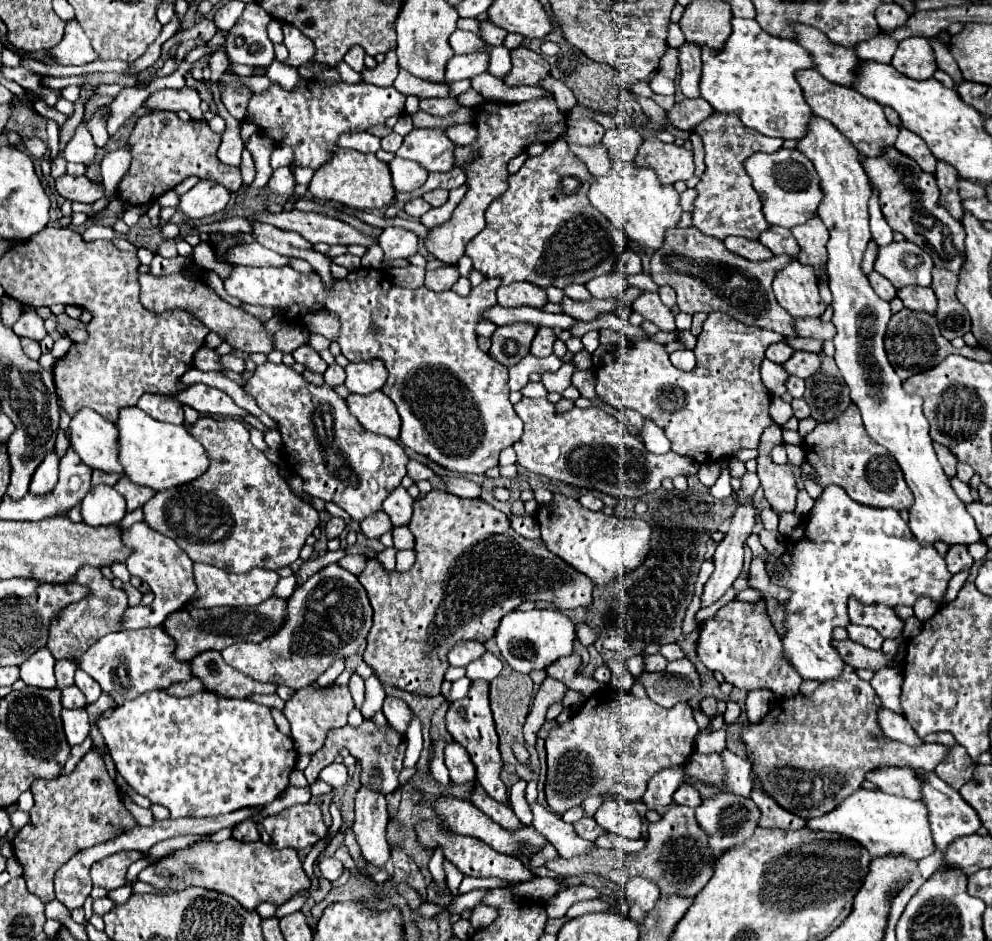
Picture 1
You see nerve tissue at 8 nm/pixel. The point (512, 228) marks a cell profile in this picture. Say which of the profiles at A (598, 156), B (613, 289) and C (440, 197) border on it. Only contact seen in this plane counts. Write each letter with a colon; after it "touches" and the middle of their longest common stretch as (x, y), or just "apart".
A: touches (578, 158)
B: touches (599, 275)
C: apart

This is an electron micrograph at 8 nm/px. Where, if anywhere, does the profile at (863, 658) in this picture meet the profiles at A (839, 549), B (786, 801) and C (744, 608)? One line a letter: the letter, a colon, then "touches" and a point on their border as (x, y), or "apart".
A: touches (837, 652)
B: touches (851, 665)
C: apart

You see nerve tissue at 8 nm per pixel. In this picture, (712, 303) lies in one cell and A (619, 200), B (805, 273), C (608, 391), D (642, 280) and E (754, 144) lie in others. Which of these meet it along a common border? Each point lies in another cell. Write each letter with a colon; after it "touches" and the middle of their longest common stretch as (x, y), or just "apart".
A: touches (664, 237)
B: touches (774, 293)
C: touches (746, 323)
D: touches (653, 280)
E: touches (705, 234)

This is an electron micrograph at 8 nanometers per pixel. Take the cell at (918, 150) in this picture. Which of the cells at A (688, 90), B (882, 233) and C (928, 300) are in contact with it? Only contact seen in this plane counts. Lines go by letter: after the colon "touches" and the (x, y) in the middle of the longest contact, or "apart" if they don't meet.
A: apart
B: apart
C: apart

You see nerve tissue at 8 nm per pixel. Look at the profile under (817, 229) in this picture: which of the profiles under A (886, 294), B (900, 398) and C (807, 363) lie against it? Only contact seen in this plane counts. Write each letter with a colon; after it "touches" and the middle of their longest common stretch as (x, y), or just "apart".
A: apart
B: touches (826, 242)
C: apart

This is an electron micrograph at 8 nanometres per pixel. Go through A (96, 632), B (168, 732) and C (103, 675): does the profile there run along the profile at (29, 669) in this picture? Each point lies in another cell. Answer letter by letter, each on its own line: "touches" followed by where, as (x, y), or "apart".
A: touches (50, 653)
B: apart
C: apart

